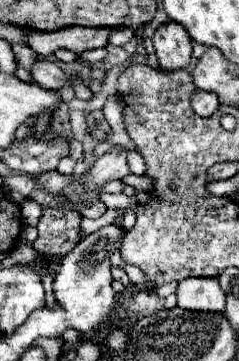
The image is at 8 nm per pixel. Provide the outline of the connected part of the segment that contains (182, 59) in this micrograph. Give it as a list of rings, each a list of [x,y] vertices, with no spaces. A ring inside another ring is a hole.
[[[175,22],[159,26],[153,34],[153,46],[161,70],[173,72],[189,66],[191,38],[185,34],[183,26],[177,26]]]

